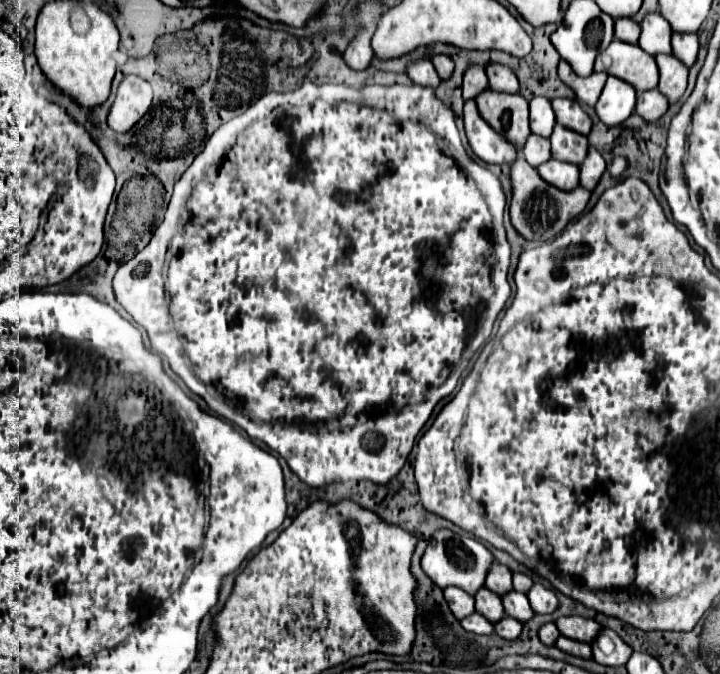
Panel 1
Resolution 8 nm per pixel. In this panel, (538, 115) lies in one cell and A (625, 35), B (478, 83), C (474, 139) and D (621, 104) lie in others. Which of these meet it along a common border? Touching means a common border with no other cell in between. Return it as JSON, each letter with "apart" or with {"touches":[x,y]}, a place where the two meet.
{"A":"apart","B":"apart","C":"apart","D":"apart"}

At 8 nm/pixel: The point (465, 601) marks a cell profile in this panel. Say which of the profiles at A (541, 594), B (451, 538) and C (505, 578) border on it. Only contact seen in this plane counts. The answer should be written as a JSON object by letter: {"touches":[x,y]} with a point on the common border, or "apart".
{"A":"apart","B":{"touches":[460,588]},"C":"apart"}

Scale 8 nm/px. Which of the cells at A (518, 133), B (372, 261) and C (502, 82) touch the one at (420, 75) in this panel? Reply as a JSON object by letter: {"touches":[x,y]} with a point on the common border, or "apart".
{"A":"apart","B":{"touches":[421,85]},"C":"apart"}

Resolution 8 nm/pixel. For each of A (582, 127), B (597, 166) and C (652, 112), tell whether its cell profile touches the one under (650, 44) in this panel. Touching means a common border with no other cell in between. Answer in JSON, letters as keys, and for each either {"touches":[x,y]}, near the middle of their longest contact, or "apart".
{"A":"apart","B":"apart","C":"apart"}

